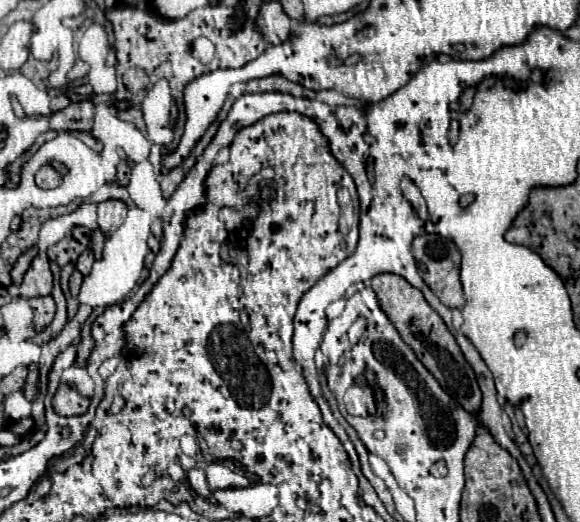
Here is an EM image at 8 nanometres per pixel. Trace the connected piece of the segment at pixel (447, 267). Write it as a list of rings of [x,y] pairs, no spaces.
[[[418,235],[412,253],[420,275],[434,295],[446,307],[464,307],[464,291],[460,283],[460,251],[452,239],[440,235]]]

